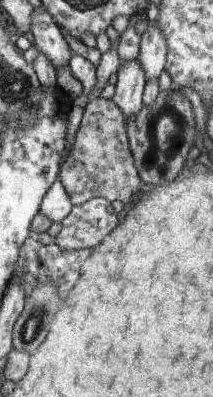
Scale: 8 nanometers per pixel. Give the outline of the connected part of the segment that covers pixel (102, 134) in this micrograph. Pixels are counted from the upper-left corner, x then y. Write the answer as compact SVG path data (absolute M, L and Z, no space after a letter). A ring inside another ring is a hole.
M97 98L88 102L76 132L74 146L62 164L59 180L74 206L85 204L96 197L106 197L110 202L117 200L127 207L140 196L141 178L131 160L126 120L113 98Z

